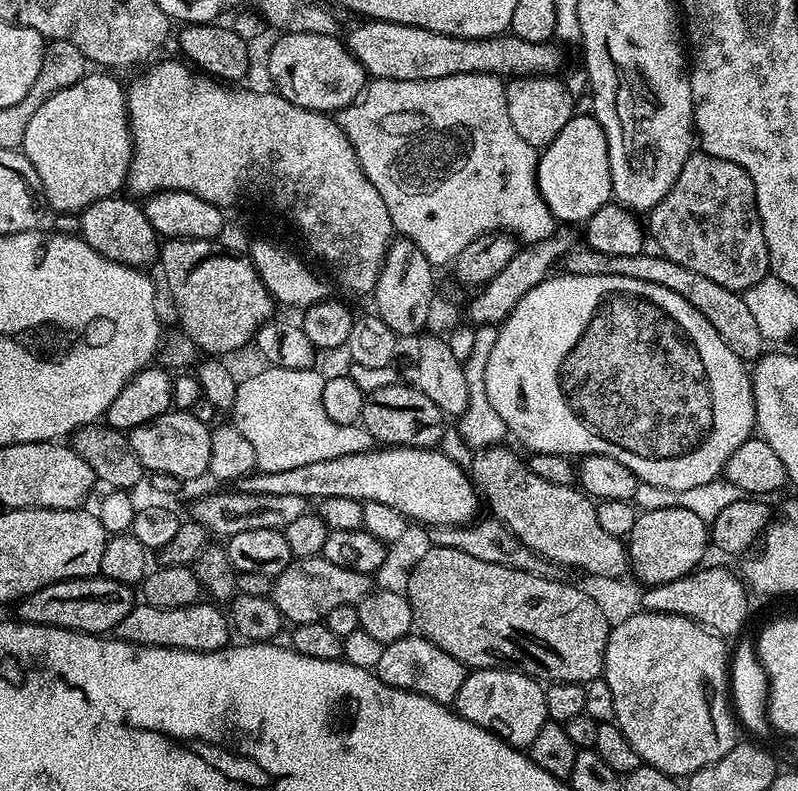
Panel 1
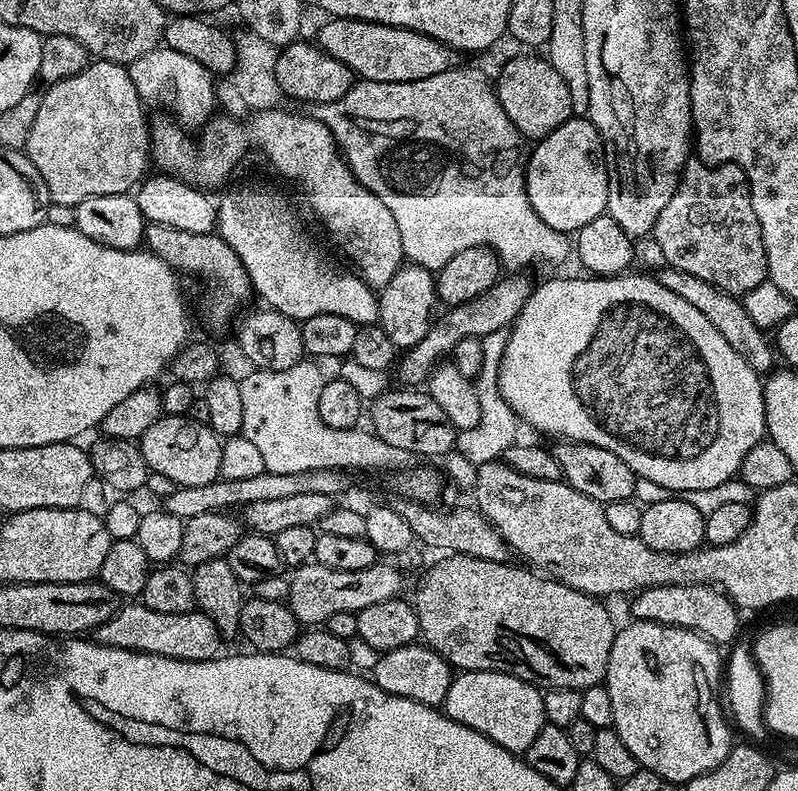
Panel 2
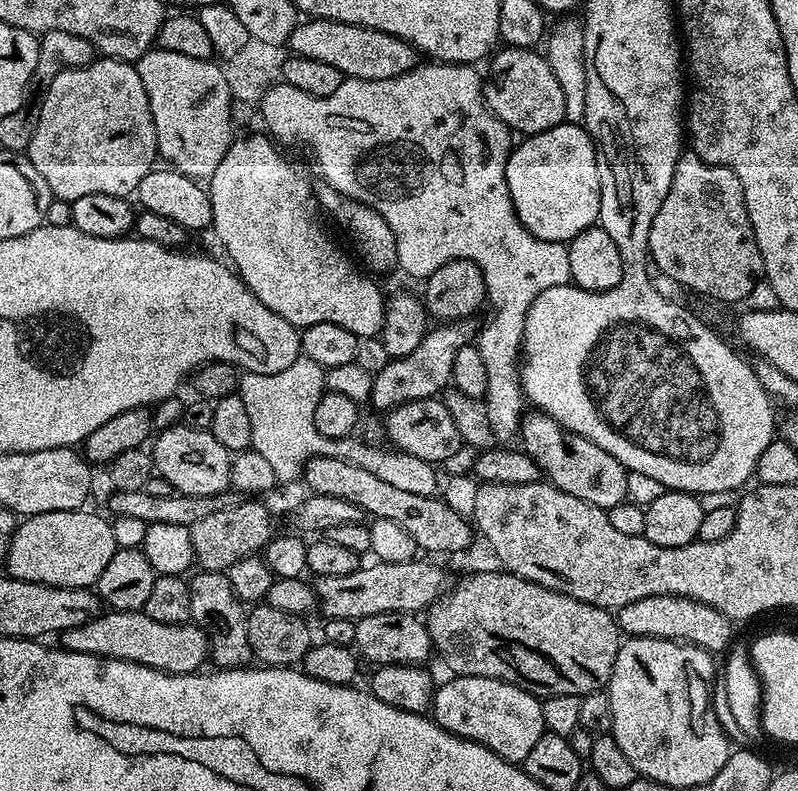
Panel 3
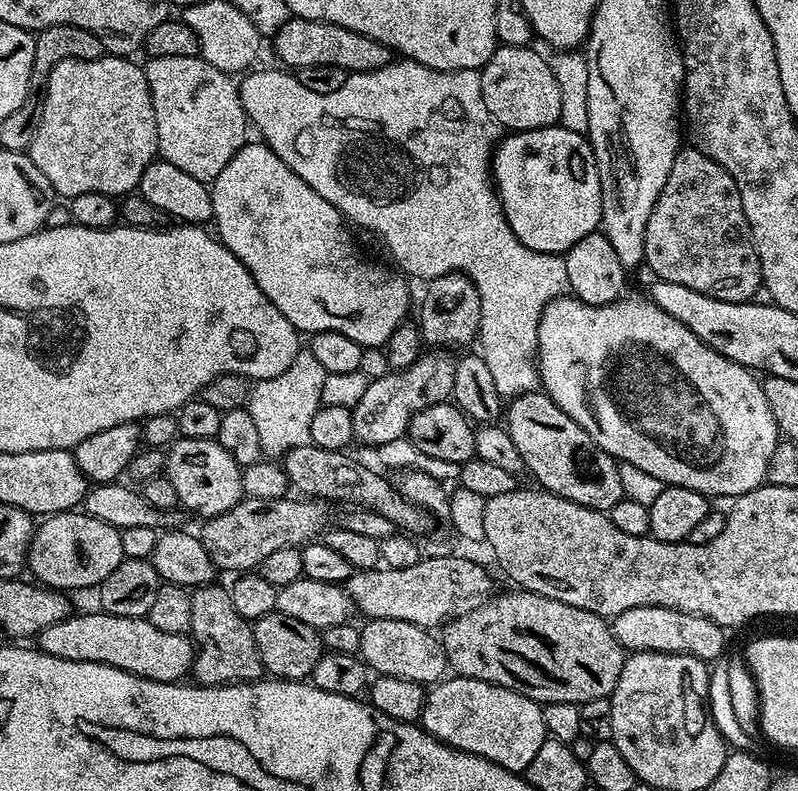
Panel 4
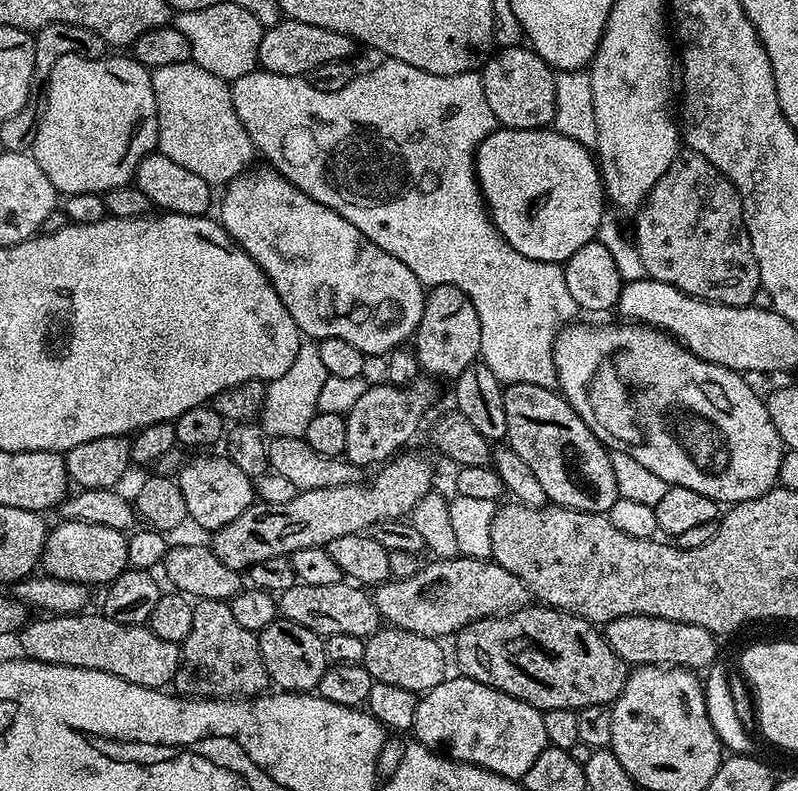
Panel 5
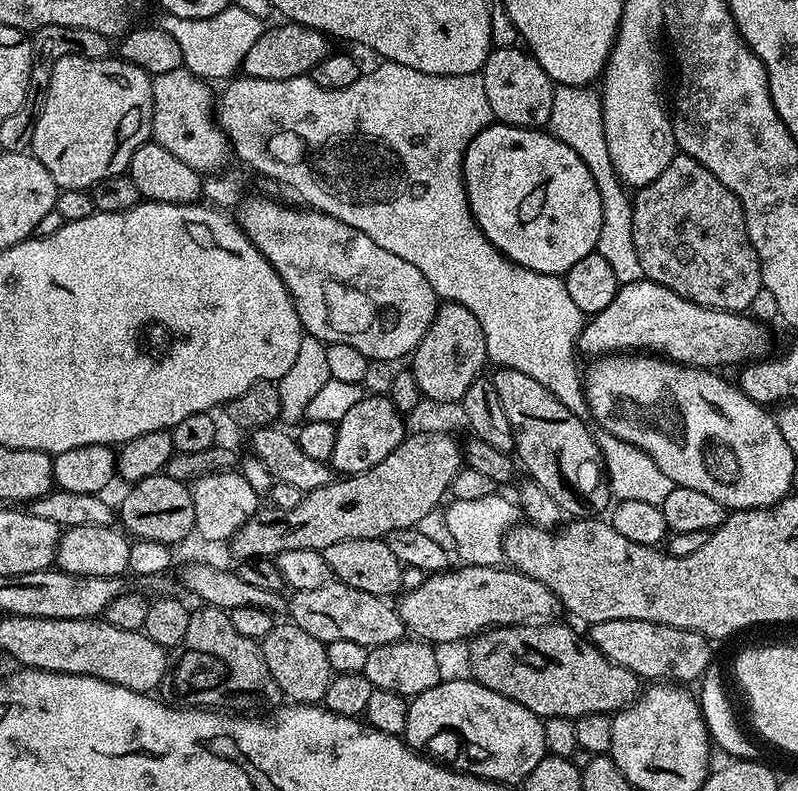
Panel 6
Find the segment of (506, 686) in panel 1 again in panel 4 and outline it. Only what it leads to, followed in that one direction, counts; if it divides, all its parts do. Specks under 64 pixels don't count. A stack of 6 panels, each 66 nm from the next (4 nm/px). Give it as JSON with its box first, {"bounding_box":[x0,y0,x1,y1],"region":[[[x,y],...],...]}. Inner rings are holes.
{"bounding_box":[419,675,549,774],"region":[[[457,675],[439,681],[425,695],[424,713],[420,715],[419,723],[435,740],[448,744],[457,752],[469,752],[475,756],[481,756],[506,770],[521,774],[530,766],[534,754],[538,754],[542,742],[549,739],[546,722],[542,722],[541,705],[514,690],[506,690],[497,684]]]}

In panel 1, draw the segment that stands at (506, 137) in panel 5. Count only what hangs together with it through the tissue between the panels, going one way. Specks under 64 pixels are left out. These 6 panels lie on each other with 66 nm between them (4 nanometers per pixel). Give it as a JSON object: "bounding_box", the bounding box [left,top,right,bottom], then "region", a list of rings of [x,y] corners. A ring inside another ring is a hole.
{"bounding_box":[536,115,613,226],"region":[[[572,115],[558,138],[542,149],[536,162],[536,185],[550,214],[564,226],[583,225],[613,199],[608,143],[595,116]]]}

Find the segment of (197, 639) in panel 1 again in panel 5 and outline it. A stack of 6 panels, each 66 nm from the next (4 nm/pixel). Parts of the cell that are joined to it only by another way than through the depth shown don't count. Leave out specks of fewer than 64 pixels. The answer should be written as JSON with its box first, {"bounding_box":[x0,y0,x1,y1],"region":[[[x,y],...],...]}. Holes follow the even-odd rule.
{"bounding_box":[18,614,181,689],"region":[[[103,614],[88,616],[45,615],[44,620],[33,619],[20,629],[18,639],[25,657],[47,664],[74,666],[82,670],[102,670],[126,682],[147,688],[167,689],[180,669],[181,645],[158,638],[142,624],[123,624],[106,618]]]}

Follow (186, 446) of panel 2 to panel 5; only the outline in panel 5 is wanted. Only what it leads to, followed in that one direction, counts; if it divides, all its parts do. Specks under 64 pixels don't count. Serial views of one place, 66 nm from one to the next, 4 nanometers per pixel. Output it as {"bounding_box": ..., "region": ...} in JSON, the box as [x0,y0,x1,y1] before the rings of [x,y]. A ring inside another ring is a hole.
{"bounding_box":[178,454,254,534],"region":[[[196,454],[187,461],[178,473],[178,483],[182,490],[182,498],[186,498],[188,520],[198,527],[205,528],[208,534],[217,532],[228,522],[234,522],[242,510],[246,510],[254,503],[253,477],[242,474],[238,466],[229,460],[227,455]]]}

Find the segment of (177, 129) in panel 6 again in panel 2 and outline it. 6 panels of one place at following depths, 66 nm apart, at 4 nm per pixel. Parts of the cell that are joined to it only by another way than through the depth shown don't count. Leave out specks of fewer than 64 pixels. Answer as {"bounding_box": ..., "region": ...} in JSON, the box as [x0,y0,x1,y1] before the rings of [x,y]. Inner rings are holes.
{"bounding_box":[127,44,216,128],"region":[[[162,44],[135,59],[132,64],[127,65],[127,69],[140,99],[149,105],[160,102],[171,110],[173,114],[170,114],[183,127],[191,128],[190,126],[198,125],[201,127],[213,117],[216,104],[214,88],[216,80],[213,73],[199,65],[194,58],[189,58],[176,50],[170,50]]]}

